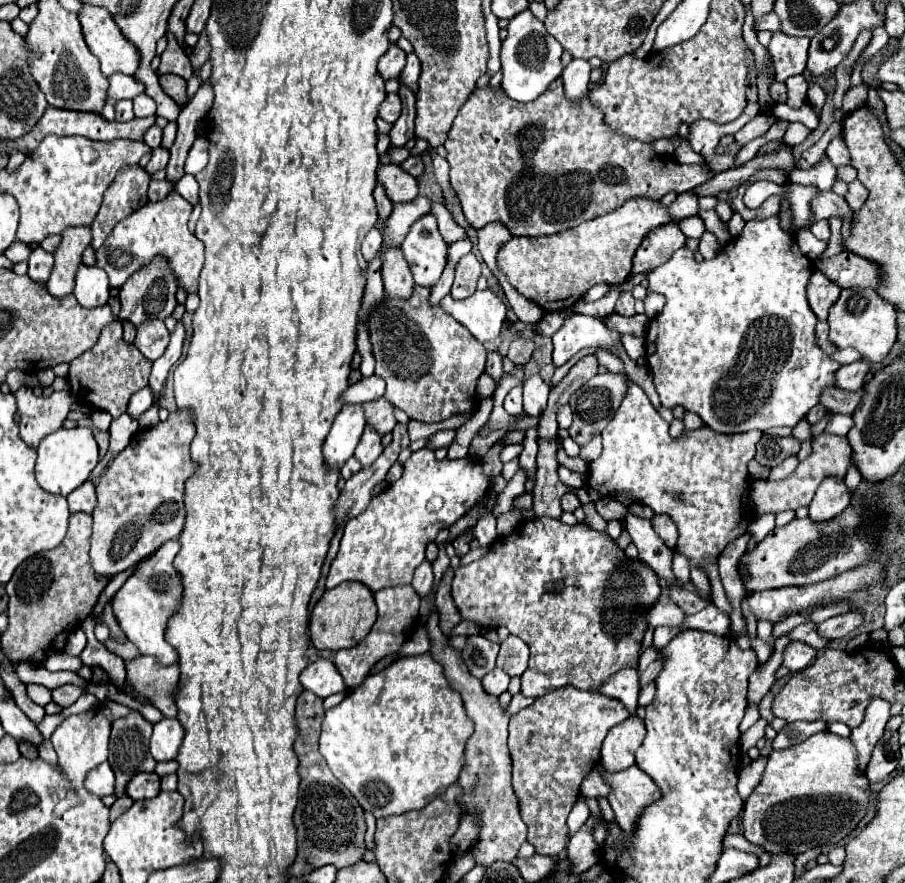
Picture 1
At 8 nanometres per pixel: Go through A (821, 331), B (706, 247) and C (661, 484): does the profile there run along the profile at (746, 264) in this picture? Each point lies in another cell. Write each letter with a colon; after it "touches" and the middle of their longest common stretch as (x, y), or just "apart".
A: touches (816, 342)
B: touches (715, 255)
C: touches (731, 433)

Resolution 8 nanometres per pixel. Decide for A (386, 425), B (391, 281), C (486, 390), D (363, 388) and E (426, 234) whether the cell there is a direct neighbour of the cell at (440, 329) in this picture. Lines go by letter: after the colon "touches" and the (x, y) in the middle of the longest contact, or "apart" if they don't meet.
A: touches (389, 401)
B: touches (399, 297)
C: touches (476, 386)
D: touches (383, 380)
E: touches (422, 286)

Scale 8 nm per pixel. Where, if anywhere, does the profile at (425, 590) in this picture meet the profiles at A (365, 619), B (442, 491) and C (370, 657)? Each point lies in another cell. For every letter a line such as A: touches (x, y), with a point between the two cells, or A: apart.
A: apart
B: touches (415, 569)
C: touches (415, 591)

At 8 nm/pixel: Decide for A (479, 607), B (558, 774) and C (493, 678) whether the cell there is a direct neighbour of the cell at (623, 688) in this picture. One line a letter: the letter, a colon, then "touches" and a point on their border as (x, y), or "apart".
A: touches (616, 673)
B: touches (617, 700)
C: apart

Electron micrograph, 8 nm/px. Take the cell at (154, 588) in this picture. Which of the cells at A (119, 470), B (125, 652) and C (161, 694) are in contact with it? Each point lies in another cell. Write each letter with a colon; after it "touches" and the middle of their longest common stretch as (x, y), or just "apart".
A: touches (156, 550)
B: touches (135, 645)
C: touches (157, 661)

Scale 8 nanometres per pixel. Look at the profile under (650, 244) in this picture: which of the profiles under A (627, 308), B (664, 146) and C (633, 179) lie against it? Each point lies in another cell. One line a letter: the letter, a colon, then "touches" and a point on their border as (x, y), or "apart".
A: apart
B: apart
C: apart

